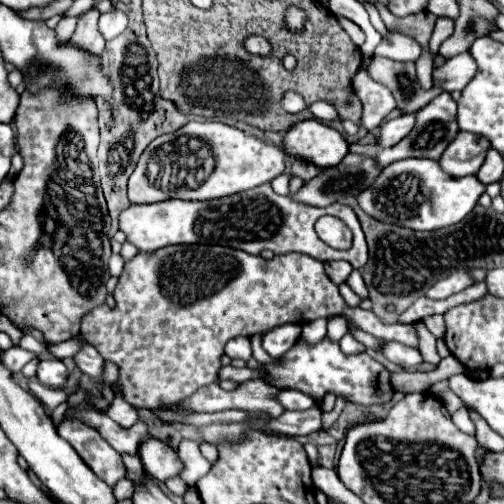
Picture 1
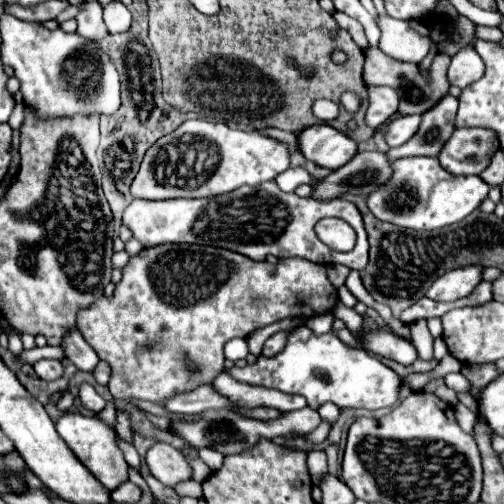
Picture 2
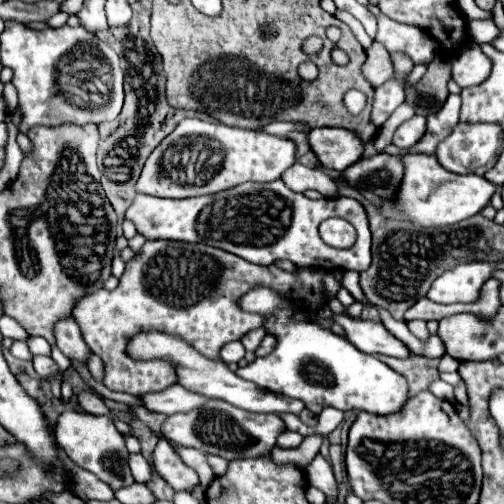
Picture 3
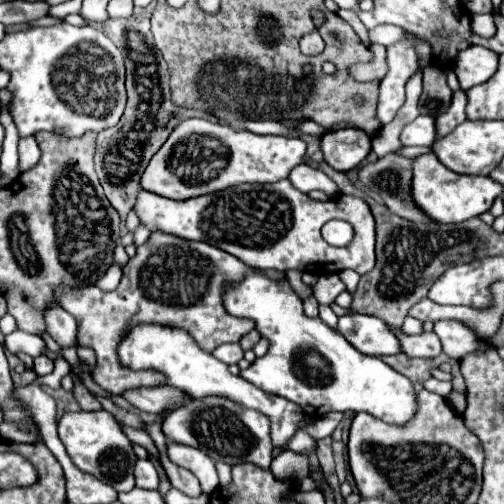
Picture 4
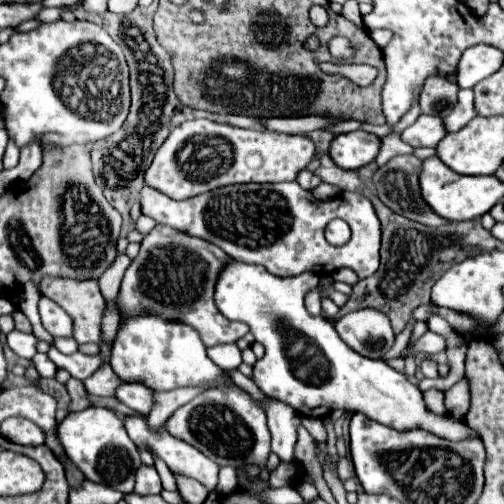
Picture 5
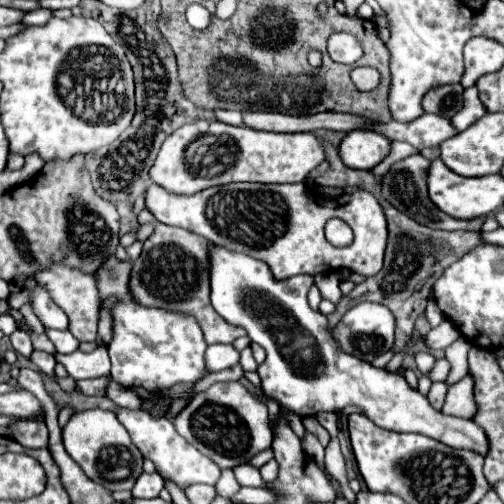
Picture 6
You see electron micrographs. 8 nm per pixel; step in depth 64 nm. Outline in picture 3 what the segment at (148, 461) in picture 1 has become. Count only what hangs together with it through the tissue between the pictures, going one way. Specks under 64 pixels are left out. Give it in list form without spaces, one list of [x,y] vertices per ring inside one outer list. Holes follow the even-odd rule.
[[[160,438],[154,450],[154,470],[174,488],[192,492],[198,486],[198,476],[188,468],[178,454],[172,450],[172,444],[166,438]]]

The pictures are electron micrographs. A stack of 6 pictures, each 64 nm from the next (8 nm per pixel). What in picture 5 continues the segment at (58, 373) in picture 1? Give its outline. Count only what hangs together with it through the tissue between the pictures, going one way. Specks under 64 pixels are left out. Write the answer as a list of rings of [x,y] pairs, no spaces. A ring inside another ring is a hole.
[[[36,354],[36,356],[32,358],[32,362],[34,362],[34,366],[36,366],[36,370],[38,370],[38,374],[40,374],[42,378],[54,378],[56,366],[54,366],[54,362],[48,358],[48,354]]]

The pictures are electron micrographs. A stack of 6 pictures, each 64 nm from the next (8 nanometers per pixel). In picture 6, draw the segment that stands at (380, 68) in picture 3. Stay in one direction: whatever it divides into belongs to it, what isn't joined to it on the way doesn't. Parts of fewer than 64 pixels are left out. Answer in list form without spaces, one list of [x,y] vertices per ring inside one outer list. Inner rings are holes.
[[[354,68],[352,70],[352,82],[358,90],[374,90],[380,81],[380,74],[374,68]]]

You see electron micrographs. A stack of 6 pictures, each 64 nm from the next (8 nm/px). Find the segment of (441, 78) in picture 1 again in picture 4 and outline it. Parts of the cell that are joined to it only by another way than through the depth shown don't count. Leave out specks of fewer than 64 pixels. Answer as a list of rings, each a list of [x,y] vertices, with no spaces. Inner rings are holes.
[[[470,46],[456,58],[456,76],[462,90],[486,82],[498,70],[498,54],[484,46]]]

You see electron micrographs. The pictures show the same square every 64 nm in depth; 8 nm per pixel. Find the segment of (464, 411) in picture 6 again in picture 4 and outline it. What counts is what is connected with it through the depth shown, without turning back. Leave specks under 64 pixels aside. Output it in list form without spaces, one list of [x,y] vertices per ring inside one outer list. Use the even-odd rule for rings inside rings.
[[[452,390],[450,396],[448,396],[448,404],[452,406],[452,410],[456,414],[464,414],[464,410],[466,410],[466,396],[460,394],[460,392],[456,392],[456,390]]]

